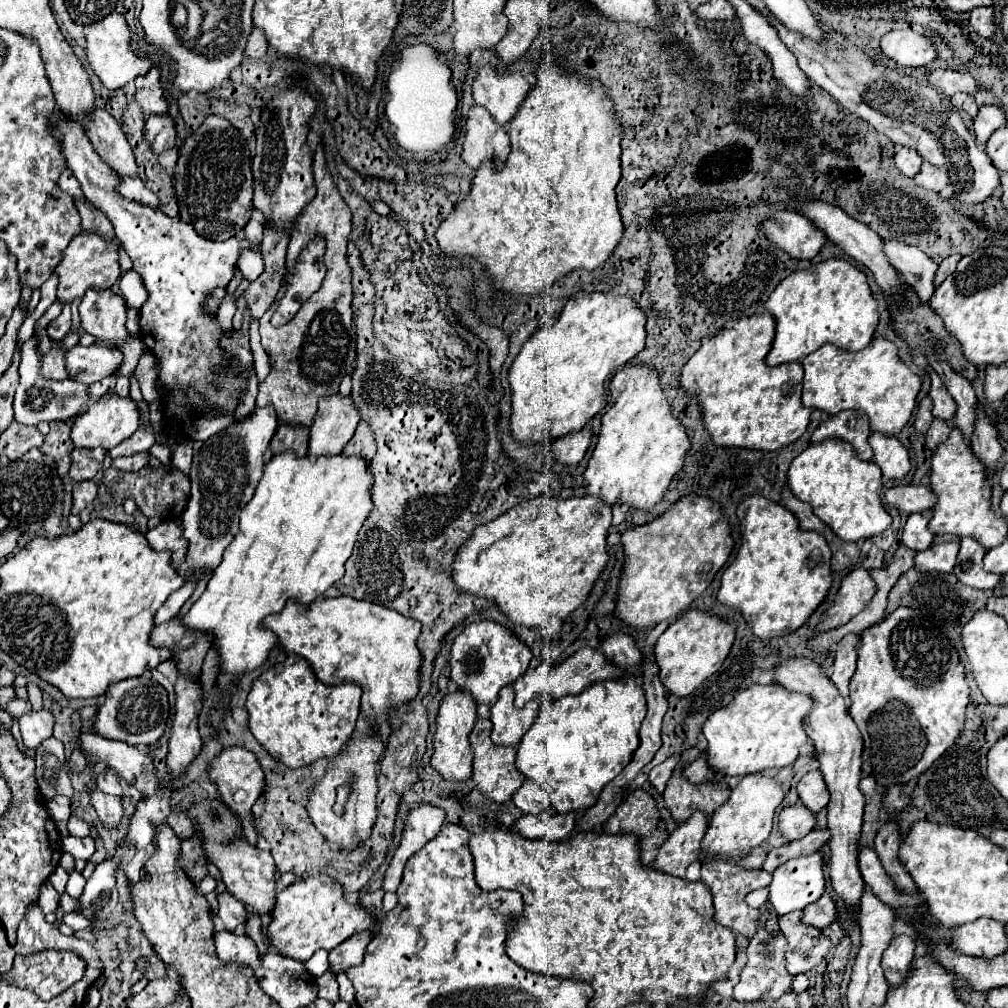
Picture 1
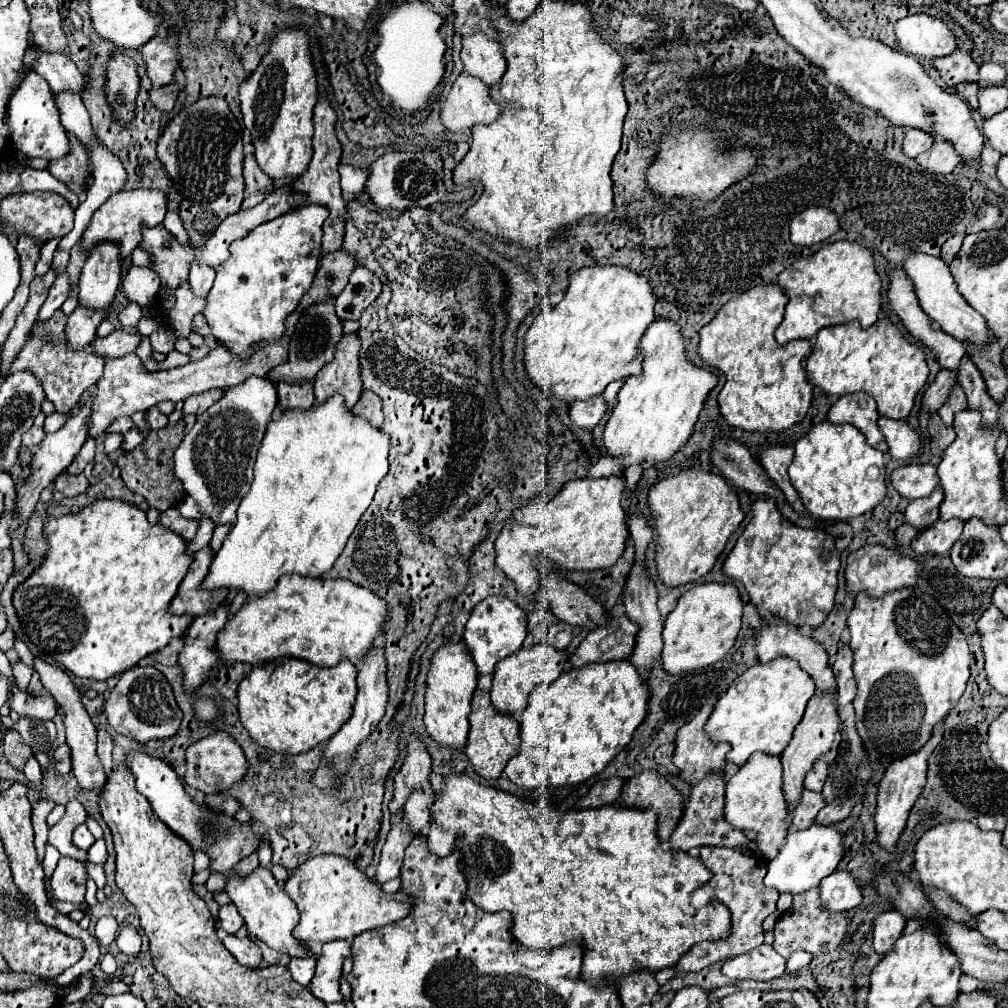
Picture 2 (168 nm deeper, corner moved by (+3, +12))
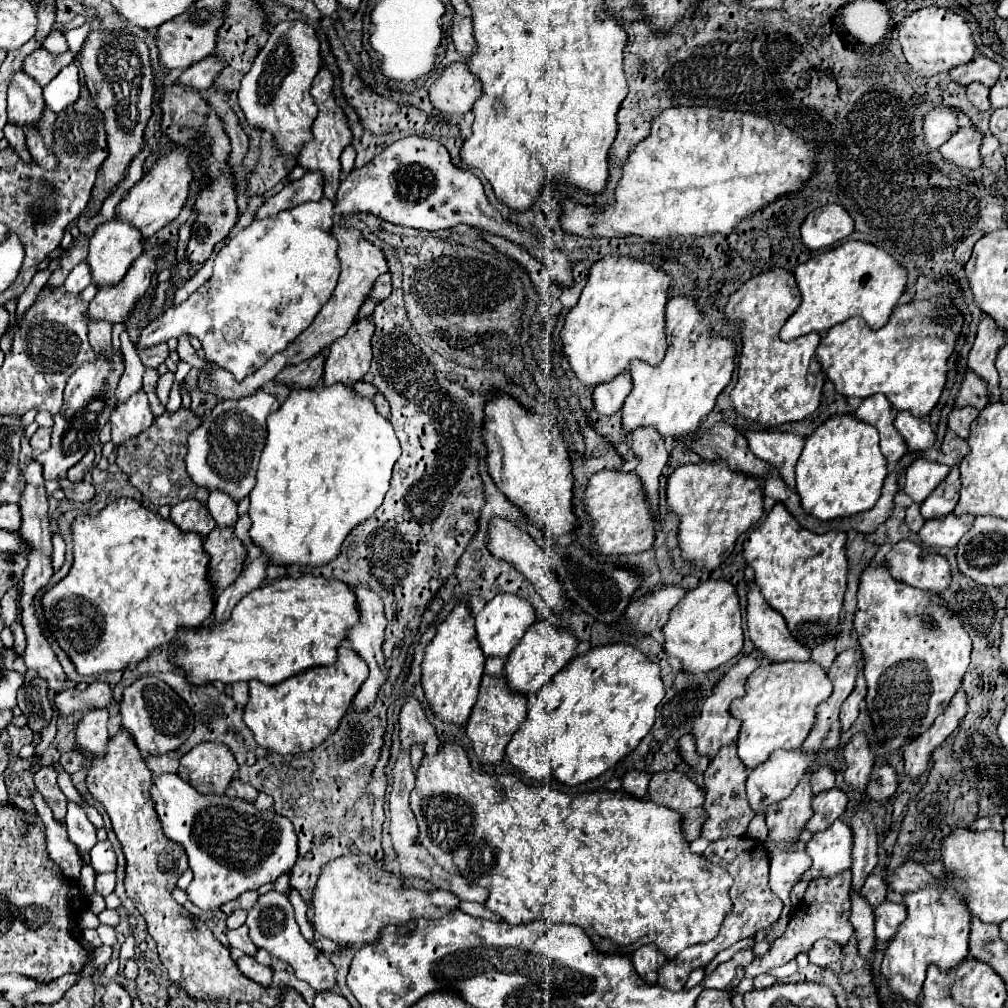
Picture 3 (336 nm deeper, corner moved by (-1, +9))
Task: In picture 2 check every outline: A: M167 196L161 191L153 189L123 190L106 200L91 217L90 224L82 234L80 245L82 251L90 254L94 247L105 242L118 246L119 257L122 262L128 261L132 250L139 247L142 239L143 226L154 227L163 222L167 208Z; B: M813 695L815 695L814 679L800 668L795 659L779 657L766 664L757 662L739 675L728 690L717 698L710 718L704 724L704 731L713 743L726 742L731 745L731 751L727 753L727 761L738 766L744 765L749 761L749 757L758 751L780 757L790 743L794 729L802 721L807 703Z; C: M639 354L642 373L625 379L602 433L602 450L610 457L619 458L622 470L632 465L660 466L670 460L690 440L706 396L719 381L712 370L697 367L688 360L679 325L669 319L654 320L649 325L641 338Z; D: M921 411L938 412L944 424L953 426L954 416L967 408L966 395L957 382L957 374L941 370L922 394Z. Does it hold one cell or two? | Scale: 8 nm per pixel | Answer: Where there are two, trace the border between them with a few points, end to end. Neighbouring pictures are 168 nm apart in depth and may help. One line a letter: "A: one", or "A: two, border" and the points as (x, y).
A: one
B: one
C: one
D: two, border (957, 382), (947, 397), (937, 411)

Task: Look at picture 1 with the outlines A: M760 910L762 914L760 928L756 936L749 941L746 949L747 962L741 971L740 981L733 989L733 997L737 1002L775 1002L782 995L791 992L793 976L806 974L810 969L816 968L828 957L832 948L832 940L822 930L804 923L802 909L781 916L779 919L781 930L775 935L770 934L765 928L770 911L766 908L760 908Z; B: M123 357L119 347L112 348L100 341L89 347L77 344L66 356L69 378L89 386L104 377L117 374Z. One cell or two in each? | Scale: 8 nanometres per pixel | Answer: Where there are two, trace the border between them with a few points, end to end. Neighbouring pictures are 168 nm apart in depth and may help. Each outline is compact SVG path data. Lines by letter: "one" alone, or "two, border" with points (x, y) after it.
A: two, border (781, 931), (785, 940), (785, 967), (792, 976)
B: one

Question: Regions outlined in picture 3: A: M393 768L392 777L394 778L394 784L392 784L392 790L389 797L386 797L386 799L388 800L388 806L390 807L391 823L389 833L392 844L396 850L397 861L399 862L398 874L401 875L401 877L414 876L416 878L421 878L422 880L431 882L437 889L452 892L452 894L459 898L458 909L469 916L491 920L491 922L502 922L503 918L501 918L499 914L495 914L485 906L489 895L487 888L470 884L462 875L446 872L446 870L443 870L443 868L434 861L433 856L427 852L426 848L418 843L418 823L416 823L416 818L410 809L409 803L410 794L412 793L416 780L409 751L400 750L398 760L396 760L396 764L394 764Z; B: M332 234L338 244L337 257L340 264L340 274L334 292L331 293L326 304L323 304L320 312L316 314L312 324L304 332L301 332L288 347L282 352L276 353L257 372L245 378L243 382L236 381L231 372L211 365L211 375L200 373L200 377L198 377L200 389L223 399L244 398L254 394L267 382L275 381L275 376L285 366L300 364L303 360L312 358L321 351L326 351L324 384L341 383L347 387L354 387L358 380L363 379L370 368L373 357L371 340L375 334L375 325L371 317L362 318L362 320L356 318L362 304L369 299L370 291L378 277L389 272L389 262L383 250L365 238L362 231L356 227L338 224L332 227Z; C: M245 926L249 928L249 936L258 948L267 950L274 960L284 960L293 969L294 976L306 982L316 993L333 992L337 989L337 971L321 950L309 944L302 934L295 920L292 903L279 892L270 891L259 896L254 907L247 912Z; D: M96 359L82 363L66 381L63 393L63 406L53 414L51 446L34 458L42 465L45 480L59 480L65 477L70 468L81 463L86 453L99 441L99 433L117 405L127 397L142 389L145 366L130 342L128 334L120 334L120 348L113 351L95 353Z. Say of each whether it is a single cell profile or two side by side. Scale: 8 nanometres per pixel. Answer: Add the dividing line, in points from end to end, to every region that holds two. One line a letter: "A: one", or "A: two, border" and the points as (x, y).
A: two, border (459, 901), (468, 899), (484, 906)
B: two, border (356, 319), (345, 334), (338, 337), (326, 350)
C: one
D: two, border (120, 350), (124, 368), (114, 392), (117, 404)

